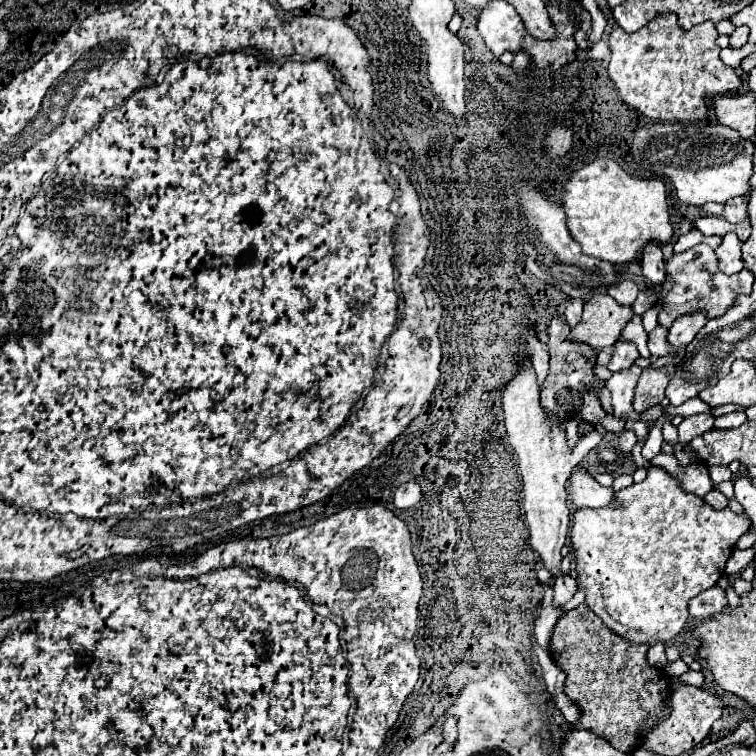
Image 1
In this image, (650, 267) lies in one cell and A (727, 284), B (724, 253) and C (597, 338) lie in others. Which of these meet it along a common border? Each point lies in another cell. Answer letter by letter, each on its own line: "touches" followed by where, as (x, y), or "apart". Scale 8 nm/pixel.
A: touches (649, 282)
B: apart
C: apart

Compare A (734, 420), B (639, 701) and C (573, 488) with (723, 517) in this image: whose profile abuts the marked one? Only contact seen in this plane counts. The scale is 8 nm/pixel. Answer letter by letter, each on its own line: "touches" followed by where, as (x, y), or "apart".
A: apart
B: touches (611, 629)
C: touches (599, 507)

